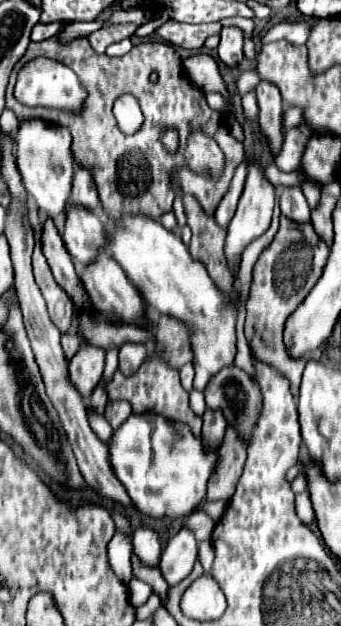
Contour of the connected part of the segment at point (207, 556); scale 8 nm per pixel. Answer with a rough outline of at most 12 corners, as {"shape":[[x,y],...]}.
{"shape":[[211,541],[199,543],[198,558],[205,571],[212,569],[214,549]]}

